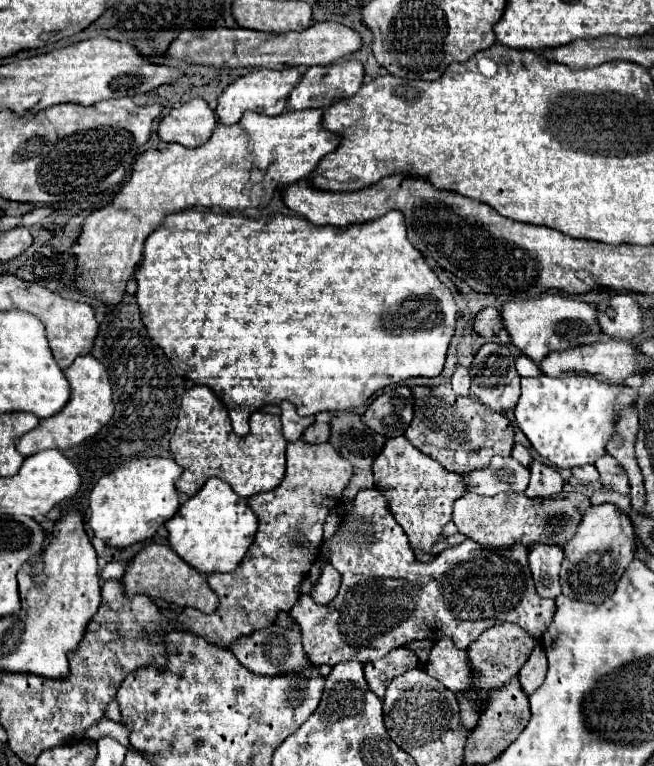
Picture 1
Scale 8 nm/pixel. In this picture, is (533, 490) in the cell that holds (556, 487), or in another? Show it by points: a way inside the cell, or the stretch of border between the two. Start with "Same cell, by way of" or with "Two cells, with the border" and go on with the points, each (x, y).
Same cell, by way of (539, 490)

